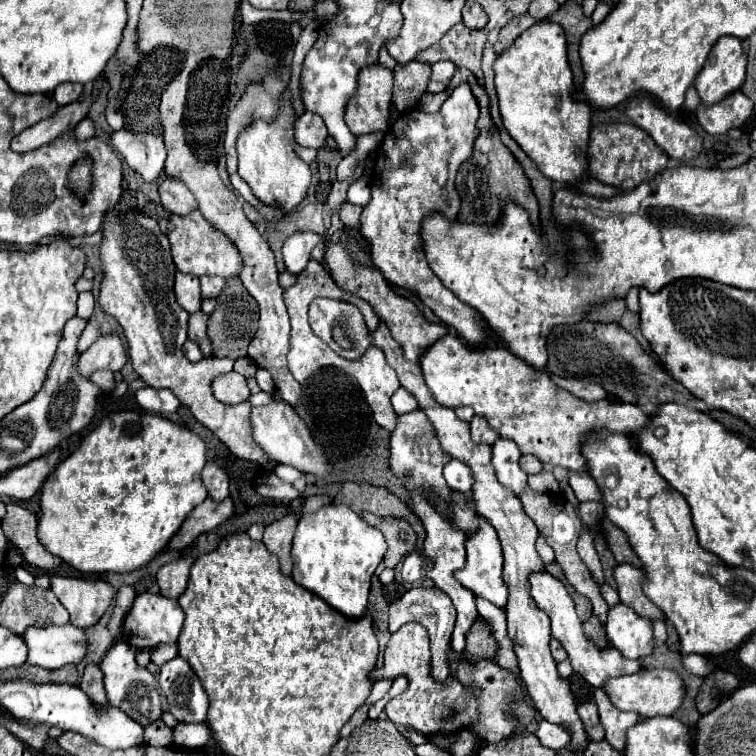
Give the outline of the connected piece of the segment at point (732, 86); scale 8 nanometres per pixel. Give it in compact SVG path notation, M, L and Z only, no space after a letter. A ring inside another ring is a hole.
M721 37L695 79L701 105L715 105L727 95L739 91L745 81L745 65L747 57L743 55L741 41L735 37Z

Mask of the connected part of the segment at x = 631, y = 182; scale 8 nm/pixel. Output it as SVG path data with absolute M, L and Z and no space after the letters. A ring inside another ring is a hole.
M601 123L595 125L589 133L587 145L587 175L595 177L605 185L613 185L617 189L633 189L637 183L657 175L667 169L667 153L657 147L653 137L631 123Z

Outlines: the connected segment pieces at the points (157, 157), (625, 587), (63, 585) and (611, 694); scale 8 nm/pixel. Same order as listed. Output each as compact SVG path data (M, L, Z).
M127 129L115 131L111 145L123 155L125 163L141 173L145 181L157 181L165 167L167 151L161 135L153 133L131 133Z
M619 563L613 567L613 579L615 579L617 593L619 593L619 599L623 605L631 607L637 615L649 617L651 621L665 619L661 609L643 595L643 589L641 589L643 573L641 573L641 569L637 569L629 563Z
M43 575L35 579L35 585L53 591L69 611L71 623L81 629L95 625L115 595L113 587L103 579Z
M641 669L633 675L607 677L603 691L609 701L621 711L637 711L641 717L657 717L657 715L673 715L675 709L681 707L685 697L685 685L681 677L669 669Z

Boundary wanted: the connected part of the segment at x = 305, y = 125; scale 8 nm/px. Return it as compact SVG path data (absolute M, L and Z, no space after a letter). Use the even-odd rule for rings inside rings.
M305 113L295 121L295 139L299 145L303 147L313 147L313 149L321 149L325 139L329 135L325 129L325 123L321 121L321 117L317 113Z

